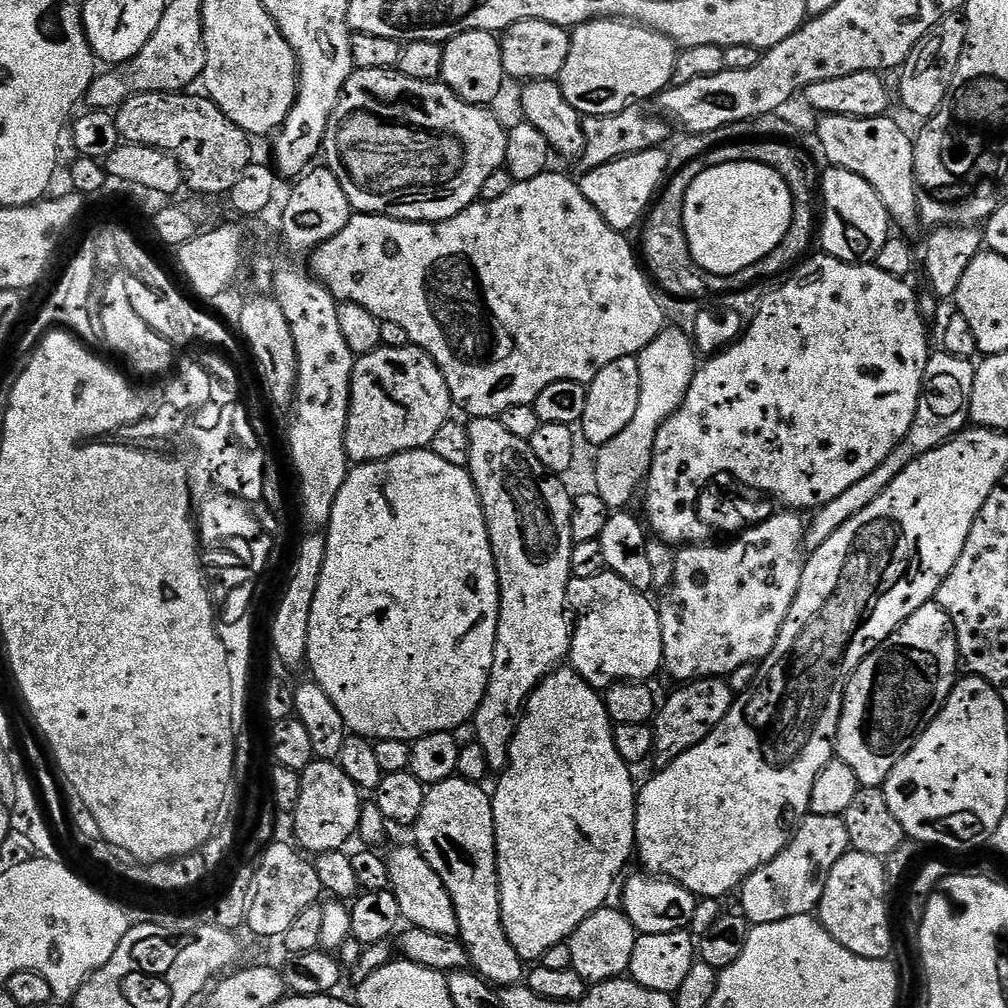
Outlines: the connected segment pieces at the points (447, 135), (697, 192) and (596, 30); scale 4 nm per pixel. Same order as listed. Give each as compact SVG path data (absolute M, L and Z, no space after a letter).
M356 68L352 77L344 84L340 96L336 99L334 110L330 114L330 122L326 126L322 160L326 167L338 178L342 190L346 190L346 198L352 203L357 213L369 216L389 216L395 220L408 220L411 224L436 224L440 220L454 218L462 210L480 200L480 191L490 174L504 168L506 158L506 142L508 134L505 125L500 125L498 117L487 107L471 104L452 93L443 82L418 82L414 78L406 78L399 70L379 68L366 70Z
M743 160L719 164L694 178L684 195L684 232L693 262L712 275L728 276L752 266L785 238L792 220L792 195L780 174L770 166Z
M591 20L588 24L582 24L579 28L571 33L572 45L570 46L570 54L566 58L566 66L562 69L558 77L558 83L562 94L566 98L566 102L570 102L570 106L574 106L574 110L578 110L581 117L586 116L614 116L621 112L623 108L635 105L637 102L644 102L649 98L655 98L664 91L665 88L672 84L672 71L674 70L674 62L676 61L676 53L678 51L677 45L673 44L671 40L665 39L664 36L659 36L657 32L652 31L651 28L645 28L641 25L622 20Z

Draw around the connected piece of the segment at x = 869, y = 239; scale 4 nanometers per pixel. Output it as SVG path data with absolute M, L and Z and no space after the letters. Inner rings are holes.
M831 166L823 169L818 192L822 197L822 223L818 228L818 244L827 255L847 264L871 264L878 250L886 246L890 238L890 217L882 198L858 174L845 168ZM824 220L824 225L823 224Z

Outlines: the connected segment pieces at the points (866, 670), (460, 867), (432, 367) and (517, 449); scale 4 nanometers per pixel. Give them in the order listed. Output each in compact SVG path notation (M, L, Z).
M933 602L922 606L916 613L902 625L897 632L890 634L890 638L886 638L886 642L882 642L882 646L878 646L868 657L856 667L852 677L848 680L848 689L844 692L844 709L840 715L840 725L838 726L838 734L836 735L835 755L842 762L846 762L846 766L850 766L850 770L854 770L854 774L858 774L858 782L861 788L878 788L883 786L888 780L888 776L894 770L894 766L898 766L898 762L902 759L910 749L914 746L914 742L918 742L918 738L930 726L930 722L942 710L942 706L948 700L952 688L955 686L958 673L958 645L956 642L956 631L952 625L952 619L941 610L940 605Z
M453 778L431 785L426 794L426 802L422 802L422 814L418 814L418 822L414 826L414 843L420 853L430 862L434 874L442 878L442 886L450 894L450 902L454 902L454 914L460 927L459 941L468 951L468 963L476 975L487 980L497 989L513 988L526 976L525 961L520 959L518 950L510 946L510 938L506 938L506 930L502 926L502 902L500 901L500 883L496 869L496 831L494 830L494 810L491 795L483 792L480 784L471 784L468 780Z
M375 348L370 354L359 357L352 368L352 389L348 421L346 422L346 454L353 465L371 464L378 460L389 460L403 452L414 452L418 448L428 448L434 434L450 418L453 411L452 395L446 386L442 370L420 348Z
M472 418L467 421L466 427L470 438L467 470L478 490L500 583L500 617L494 646L494 666L488 679L486 694L476 711L474 723L476 743L482 746L489 769L499 774L508 765L508 744L516 733L516 726L522 709L528 702L528 695L542 680L561 667L569 659L572 651L573 629L570 627L570 616L566 609L569 607L568 583L573 580L570 570L573 546L570 514L574 496L573 493L568 493L568 488L560 481L563 479L559 475L548 473L536 461L527 440L514 438L514 434L510 434L510 430L502 426L499 418Z

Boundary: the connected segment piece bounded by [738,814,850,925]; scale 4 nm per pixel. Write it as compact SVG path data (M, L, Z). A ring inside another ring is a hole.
M807 815L800 821L791 840L766 866L754 870L739 889L739 907L753 925L782 922L782 918L815 913L830 870L850 850L843 816Z

